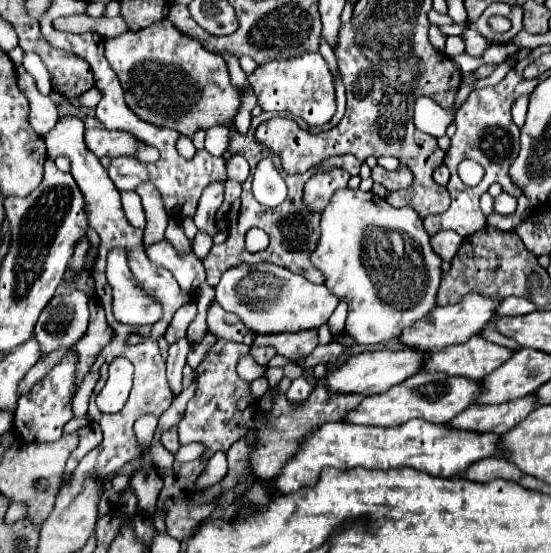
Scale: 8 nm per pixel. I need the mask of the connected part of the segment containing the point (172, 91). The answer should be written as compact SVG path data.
M167 18L161 22L155 22L149 28L137 30L137 32L123 32L115 38L105 40L105 56L111 64L111 68L117 72L123 90L127 92L127 104L129 108L145 122L173 128L183 136L193 136L199 130L207 130L215 124L231 126L235 112L239 110L239 98L241 90L231 84L231 76L227 72L227 64L219 54L213 54L199 44L199 40L179 32Z

